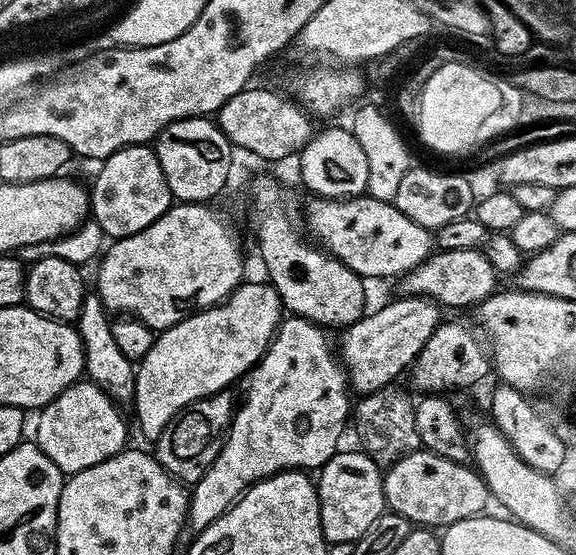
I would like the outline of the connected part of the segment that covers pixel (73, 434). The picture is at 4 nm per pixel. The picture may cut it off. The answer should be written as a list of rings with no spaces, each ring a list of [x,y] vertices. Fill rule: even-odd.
[[[98,386],[95,390],[95,404],[91,404],[91,414],[83,412],[83,418],[55,418],[51,420],[51,407],[48,406],[38,415],[36,444],[50,460],[68,477],[89,470],[109,458],[118,456],[126,449],[127,424],[120,414],[120,407]]]

